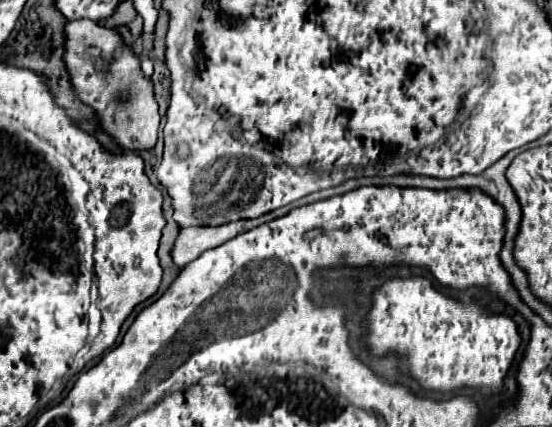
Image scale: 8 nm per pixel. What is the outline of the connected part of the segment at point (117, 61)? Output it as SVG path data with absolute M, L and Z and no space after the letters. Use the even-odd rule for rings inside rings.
M79 19L67 23L67 53L65 63L71 73L71 85L79 99L91 105L103 129L125 149L151 149L157 143L157 127L159 127L159 105L155 99L153 81L143 75L141 61L133 53L129 45L125 45L123 37L115 29L107 29L97 25L91 19ZM99 69L107 71L107 79L101 81L95 73ZM121 93L129 93L129 99L123 103L119 99Z

